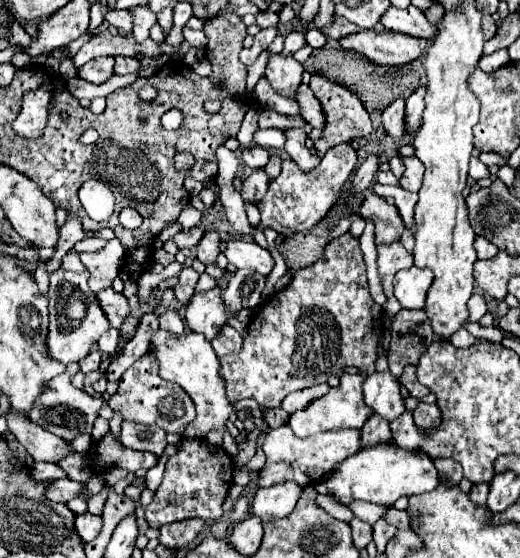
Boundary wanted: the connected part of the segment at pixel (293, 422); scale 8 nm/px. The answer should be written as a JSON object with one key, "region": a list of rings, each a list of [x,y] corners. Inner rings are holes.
{"region":[[[342,375],[340,377],[340,385],[330,389],[324,397],[316,399],[314,403],[308,405],[308,409],[304,411],[296,411],[290,415],[288,425],[294,429],[296,435],[300,437],[308,437],[314,433],[324,433],[324,431],[334,431],[334,429],[360,429],[366,419],[374,413],[362,397],[362,377],[360,375]]]}

